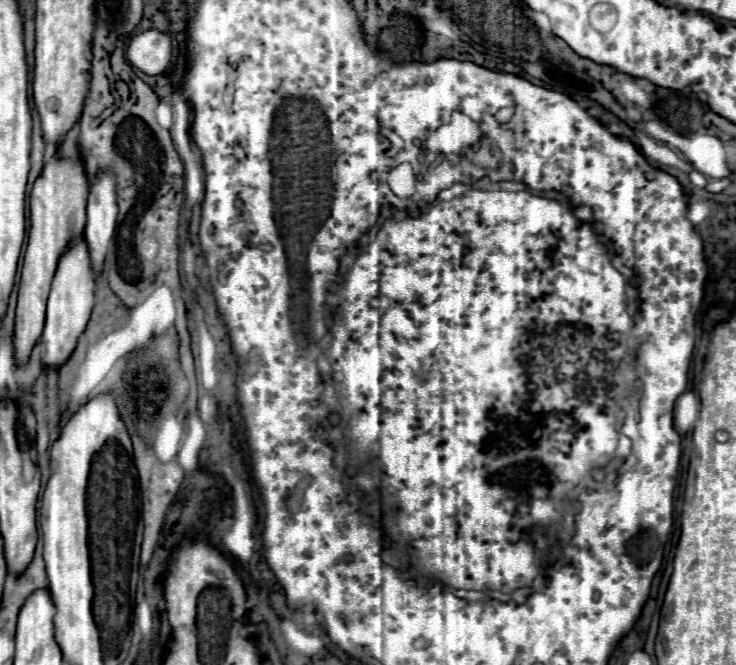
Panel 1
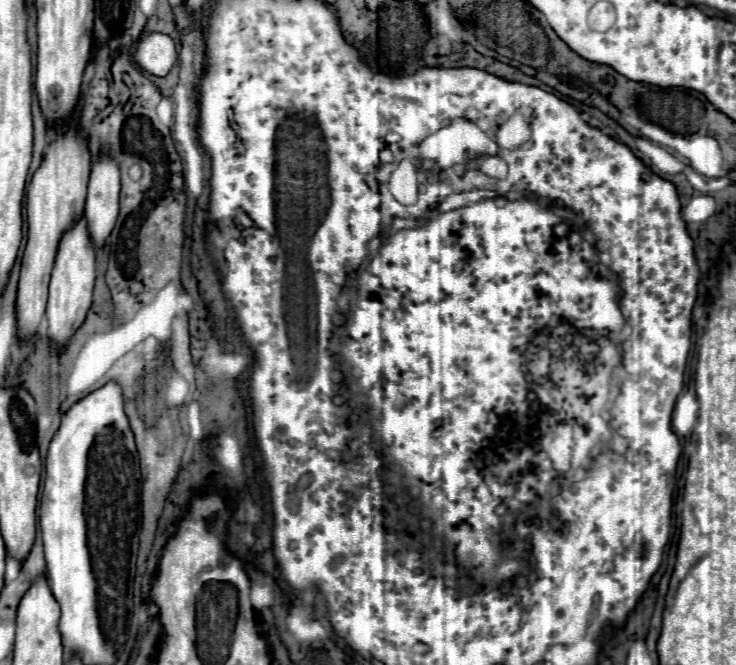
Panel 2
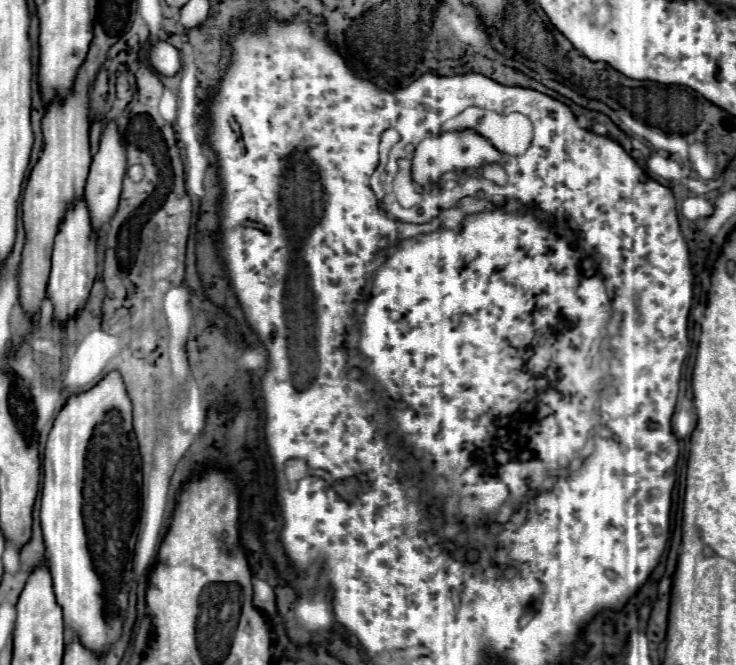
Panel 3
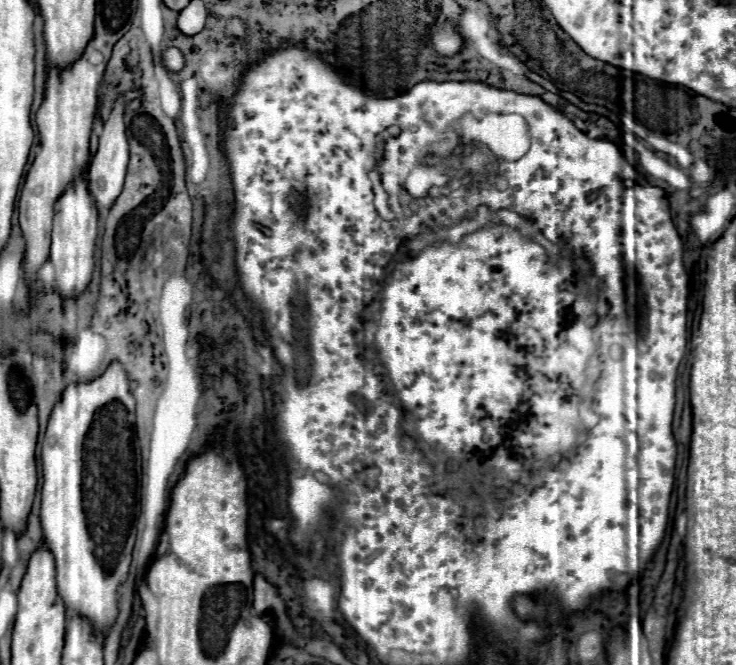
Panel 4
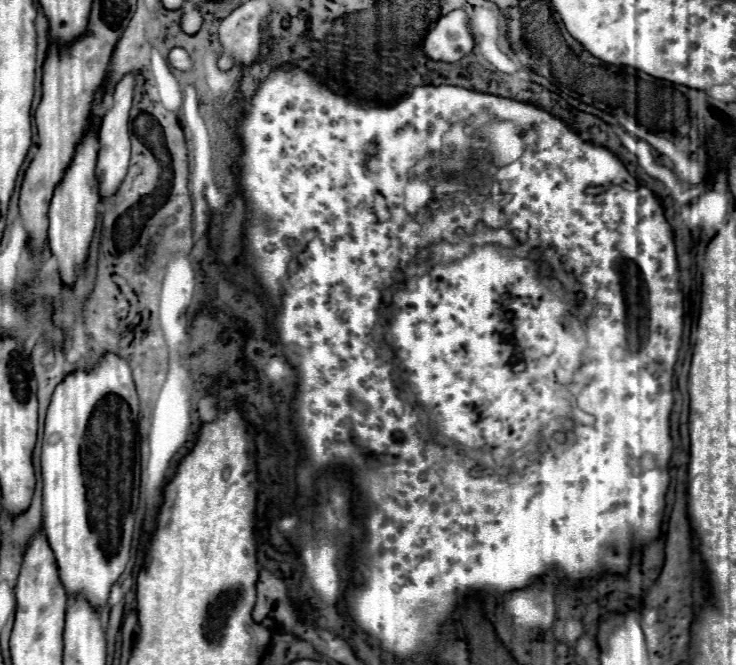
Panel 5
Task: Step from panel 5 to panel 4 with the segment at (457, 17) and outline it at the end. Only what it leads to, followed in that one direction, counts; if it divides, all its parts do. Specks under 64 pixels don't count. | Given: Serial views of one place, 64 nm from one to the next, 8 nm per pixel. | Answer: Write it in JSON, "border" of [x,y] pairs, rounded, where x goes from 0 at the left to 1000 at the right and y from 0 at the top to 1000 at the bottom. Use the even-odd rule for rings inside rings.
{"border":[[[609,33],[601,45],[592,48],[587,66],[590,66],[595,81],[601,81],[601,84],[617,84],[628,72],[630,63],[628,63],[625,51],[617,45],[617,39]]]}

